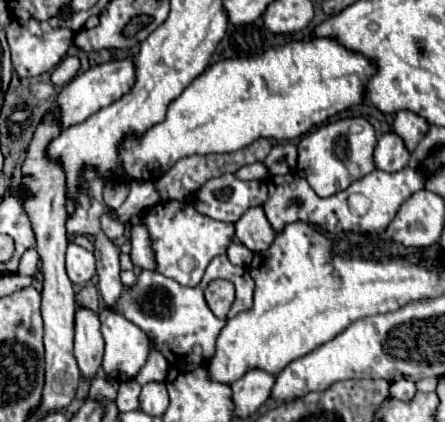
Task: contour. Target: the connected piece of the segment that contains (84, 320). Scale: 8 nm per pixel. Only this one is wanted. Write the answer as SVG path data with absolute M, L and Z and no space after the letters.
M77 306L75 310L75 358L85 378L95 376L101 368L103 354L103 336L101 322L95 312L89 308Z

